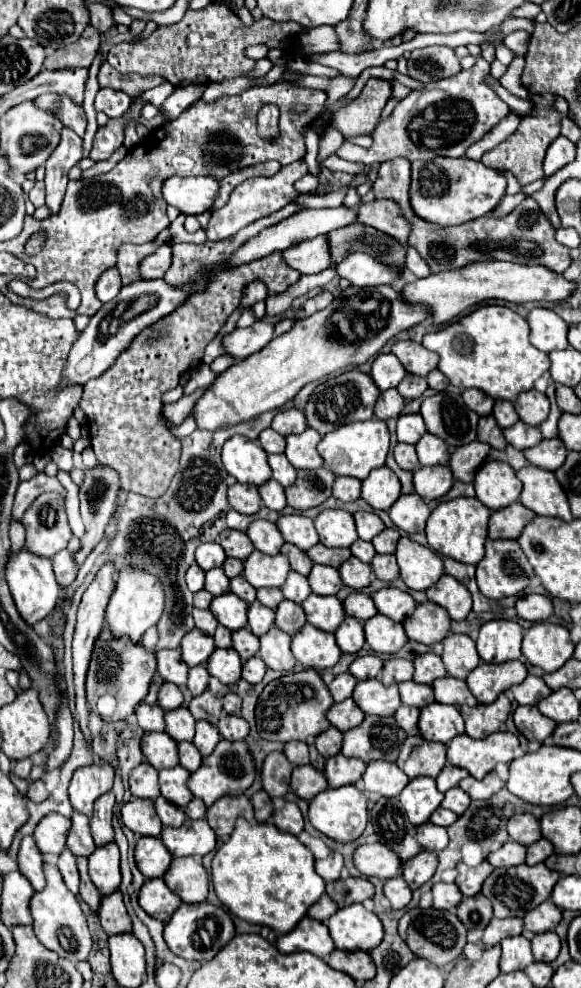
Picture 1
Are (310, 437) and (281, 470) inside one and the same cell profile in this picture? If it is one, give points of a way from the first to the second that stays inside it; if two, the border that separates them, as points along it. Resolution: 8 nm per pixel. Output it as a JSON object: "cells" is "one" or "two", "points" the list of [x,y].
{"cells":"two","points":[[284,454],[288,458],[288,461],[290,461],[290,465],[292,465],[292,467],[294,467],[294,469],[297,470]]}

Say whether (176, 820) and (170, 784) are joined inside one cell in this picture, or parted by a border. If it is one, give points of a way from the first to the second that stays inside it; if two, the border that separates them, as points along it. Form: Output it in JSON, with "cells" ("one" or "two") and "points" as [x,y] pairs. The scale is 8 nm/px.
{"cells":"two","points":[[160,796],[164,797],[164,799],[167,799],[168,801],[171,801],[174,805],[179,805],[181,808],[183,808]]}

